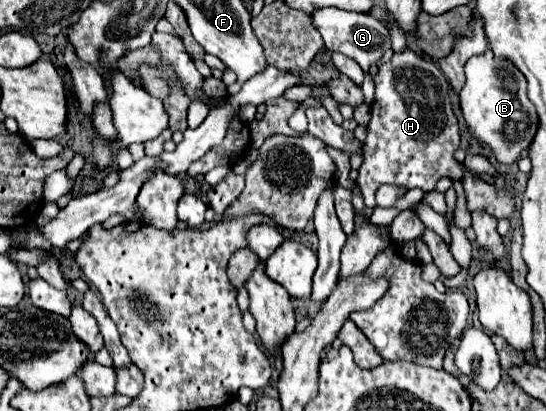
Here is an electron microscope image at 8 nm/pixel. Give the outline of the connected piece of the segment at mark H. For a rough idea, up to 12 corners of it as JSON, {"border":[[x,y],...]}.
{"border":[[412,49],[378,67],[356,179],[460,181],[448,79]]}

